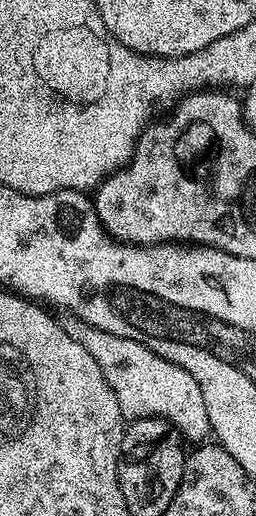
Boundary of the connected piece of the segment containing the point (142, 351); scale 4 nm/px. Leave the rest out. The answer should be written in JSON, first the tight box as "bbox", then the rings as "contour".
{"bbox":[63,318,211,443],"contour":[[[69,318],[63,322],[66,335],[74,340],[74,343],[81,344],[94,361],[98,363],[99,369],[108,385],[115,393],[118,400],[119,410],[122,412],[127,422],[140,421],[142,418],[160,417],[171,422],[185,440],[192,440],[192,443],[203,442],[211,434],[209,416],[206,415],[205,400],[202,397],[201,388],[198,387],[197,380],[184,368],[172,364],[168,360],[162,359],[156,352],[150,351],[144,344],[136,340],[126,339],[124,336],[111,335],[110,332],[102,331],[84,320]]]}

